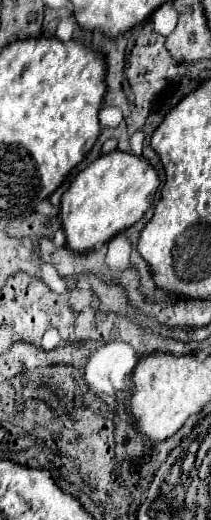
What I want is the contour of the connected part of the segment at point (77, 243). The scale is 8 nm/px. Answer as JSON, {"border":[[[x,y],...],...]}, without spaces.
{"border":[[[118,149],[100,155],[74,177],[68,191],[62,195],[60,219],[66,233],[66,245],[78,253],[90,251],[96,245],[110,241],[116,233],[132,227],[148,211],[150,195],[156,193],[158,185],[158,173],[144,157]]]}

